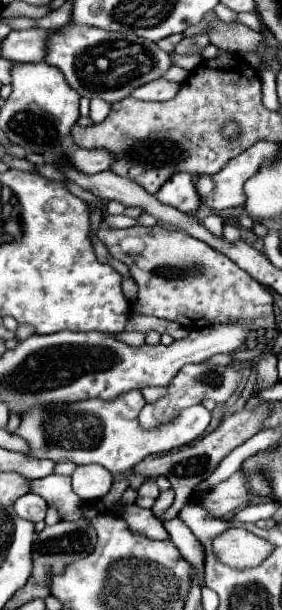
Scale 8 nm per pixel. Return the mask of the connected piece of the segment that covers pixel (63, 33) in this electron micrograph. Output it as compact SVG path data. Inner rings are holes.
M75 23L55 29L47 39L45 51L47 55L43 61L57 67L65 75L65 81L71 89L75 89L81 97L99 97L109 103L125 99L135 87L159 79L171 67L169 55L153 41Z

